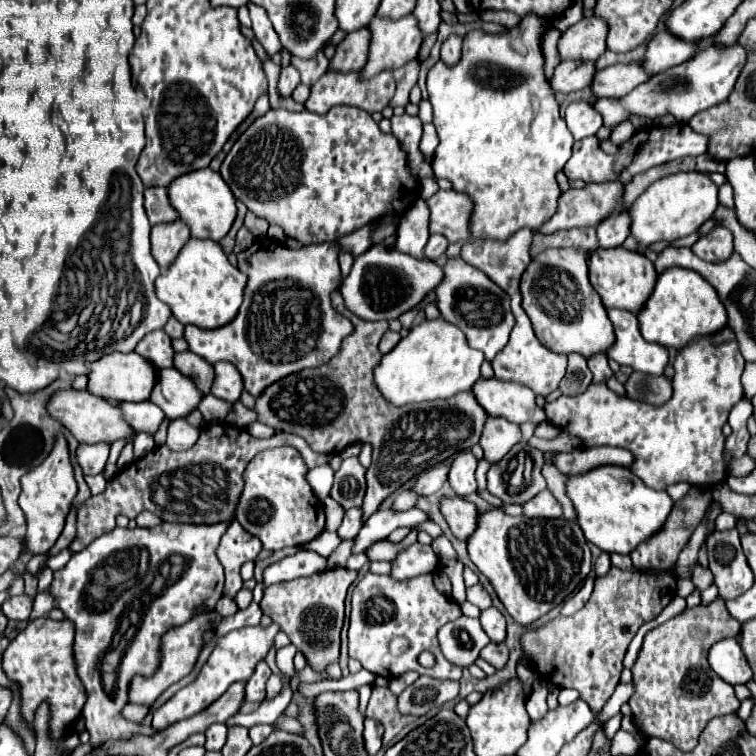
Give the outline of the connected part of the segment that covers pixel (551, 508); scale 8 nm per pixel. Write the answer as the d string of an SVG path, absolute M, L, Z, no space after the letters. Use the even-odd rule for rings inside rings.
M543 490L527 504L523 504L523 514L527 518L559 518L561 504L555 500L555 496L549 490Z

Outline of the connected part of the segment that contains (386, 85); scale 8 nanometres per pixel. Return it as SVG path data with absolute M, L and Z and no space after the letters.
M325 72L311 86L311 94L305 102L305 110L315 112L315 114L327 114L333 106L347 104L347 106L355 106L355 108L361 108L361 110L373 114L373 112L381 112L389 104L389 100L393 98L393 92L395 92L395 80L393 80L391 72L381 72L371 80L359 80L357 72L351 72L351 74Z

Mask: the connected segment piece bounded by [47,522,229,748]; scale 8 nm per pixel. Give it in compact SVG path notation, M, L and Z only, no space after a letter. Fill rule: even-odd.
M163 522L155 528L115 528L109 534L99 536L85 550L75 552L71 560L53 574L53 582L47 592L53 596L55 606L63 610L65 618L75 624L75 642L73 656L77 674L85 686L87 702L83 706L85 726L91 734L93 748L99 748L105 740L131 738L137 734L153 734L155 728L143 728L137 722L129 722L119 716L121 708L127 704L127 688L129 680L135 674L151 676L151 672L159 664L159 642L161 636L173 628L189 622L193 618L195 608L201 602L211 602L215 608L217 600L223 596L223 566L215 556L221 536L225 534L229 522L219 522L213 526L199 524L175 524ZM109 650L121 650L121 660L115 670L113 686L105 686L101 678L101 664Z

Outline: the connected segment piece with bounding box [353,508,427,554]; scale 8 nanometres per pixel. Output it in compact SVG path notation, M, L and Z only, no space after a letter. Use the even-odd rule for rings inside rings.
M411 508L407 512L377 510L377 514L371 514L367 518L359 536L355 538L353 554L365 552L373 542L379 542L379 540L387 538L399 526L415 526L415 524L425 522L425 520L427 520L427 514L423 514L423 510L419 510L419 508Z

